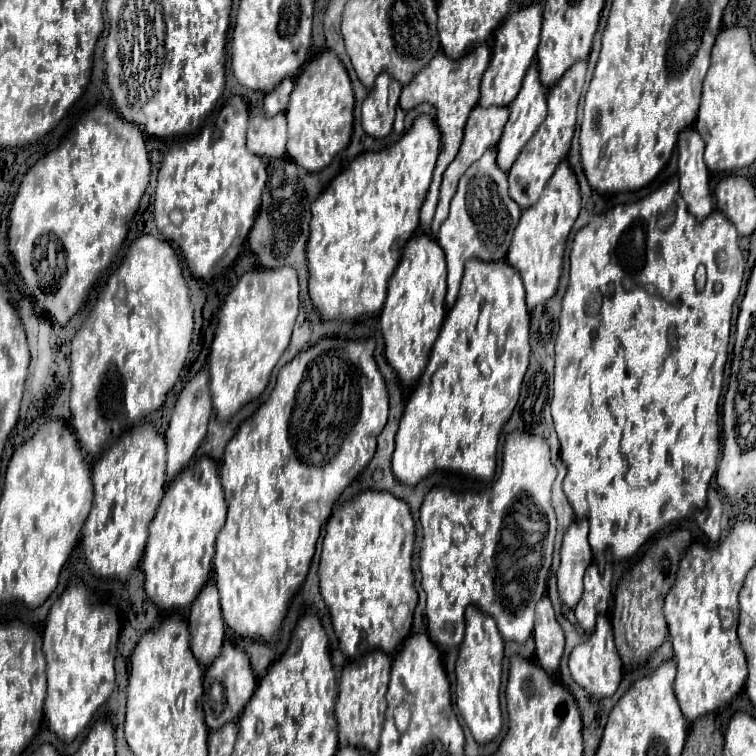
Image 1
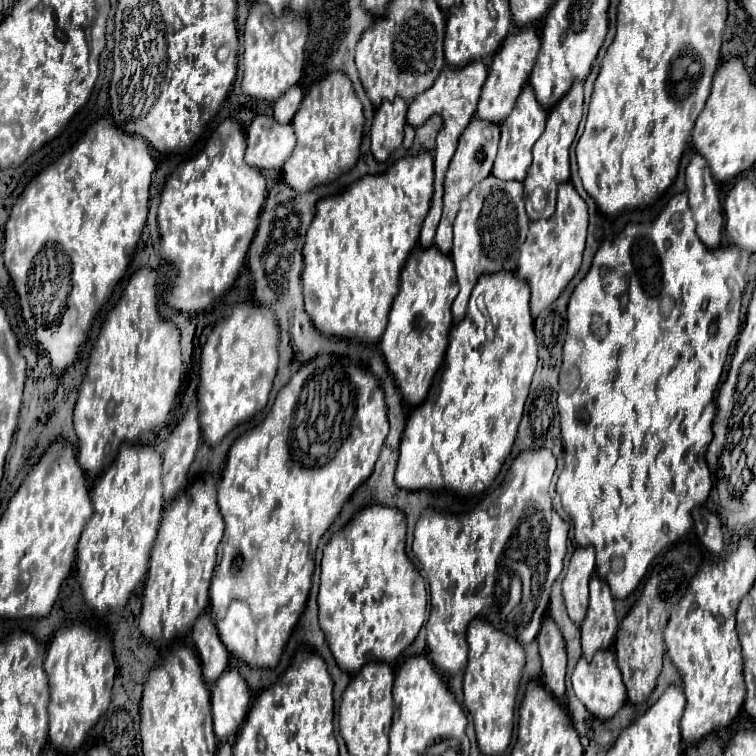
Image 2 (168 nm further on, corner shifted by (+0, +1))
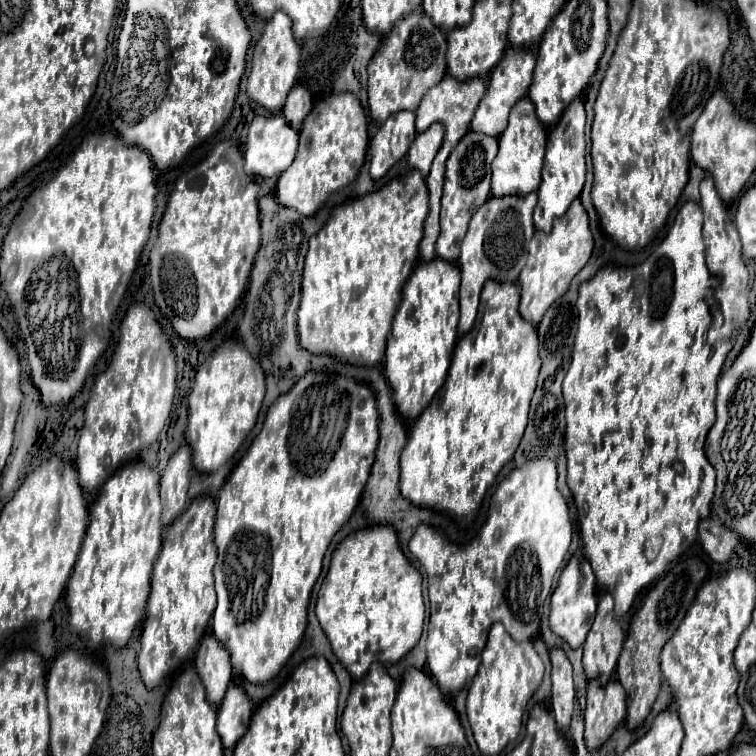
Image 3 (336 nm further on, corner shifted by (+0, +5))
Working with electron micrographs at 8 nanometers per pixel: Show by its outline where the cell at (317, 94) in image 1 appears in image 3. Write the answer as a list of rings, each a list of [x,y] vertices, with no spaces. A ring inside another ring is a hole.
[[[339,93],[315,103],[315,111],[303,121],[299,151],[293,165],[279,177],[275,199],[281,207],[295,209],[303,217],[315,217],[329,195],[351,185],[365,163],[369,145],[367,117],[353,93]]]

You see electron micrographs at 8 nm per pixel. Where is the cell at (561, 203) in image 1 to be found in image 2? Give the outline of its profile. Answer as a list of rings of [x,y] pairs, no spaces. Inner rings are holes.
[[[567,181],[557,189],[557,205],[555,213],[549,219],[539,219],[529,225],[529,235],[521,247],[517,275],[525,279],[531,287],[531,315],[537,317],[545,307],[549,307],[567,283],[575,277],[581,265],[581,255],[585,249],[587,235],[587,205],[575,191],[575,187]]]

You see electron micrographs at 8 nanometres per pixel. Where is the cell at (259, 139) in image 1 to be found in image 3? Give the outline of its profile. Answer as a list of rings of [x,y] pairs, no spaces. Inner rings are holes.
[[[283,115],[255,117],[249,125],[249,135],[243,147],[245,173],[249,177],[265,177],[265,179],[279,177],[293,163],[297,153],[297,141],[299,141],[299,133],[293,127],[289,127]]]

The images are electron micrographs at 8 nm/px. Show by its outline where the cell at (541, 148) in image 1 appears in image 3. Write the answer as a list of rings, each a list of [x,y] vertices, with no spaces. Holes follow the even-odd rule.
[[[577,97],[565,109],[559,123],[549,131],[543,163],[543,181],[537,189],[537,205],[533,211],[535,229],[549,233],[553,229],[553,221],[563,217],[573,199],[579,197],[583,183],[585,183],[585,109],[583,101]]]

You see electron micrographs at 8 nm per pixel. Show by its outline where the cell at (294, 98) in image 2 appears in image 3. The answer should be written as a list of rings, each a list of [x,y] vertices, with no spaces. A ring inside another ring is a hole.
[[[295,85],[291,89],[291,95],[287,97],[285,107],[283,107],[283,115],[285,115],[287,123],[291,123],[291,127],[295,127],[299,131],[303,119],[311,113],[311,109],[313,109],[311,93],[305,87]]]

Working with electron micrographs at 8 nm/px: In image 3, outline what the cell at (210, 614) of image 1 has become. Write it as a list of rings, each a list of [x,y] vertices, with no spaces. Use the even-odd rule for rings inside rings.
[[[205,635],[201,639],[197,655],[195,655],[195,671],[205,685],[207,701],[217,707],[221,705],[225,691],[231,683],[231,663],[227,659],[227,651],[215,643],[215,637]]]

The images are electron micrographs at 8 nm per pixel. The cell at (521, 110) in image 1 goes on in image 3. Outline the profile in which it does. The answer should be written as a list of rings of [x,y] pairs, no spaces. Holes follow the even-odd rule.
[[[521,99],[509,115],[509,125],[499,137],[499,153],[493,163],[493,179],[491,179],[491,197],[511,197],[511,195],[529,195],[537,191],[541,183],[541,165],[545,155],[547,131],[541,127],[535,117],[533,103],[529,99]]]

